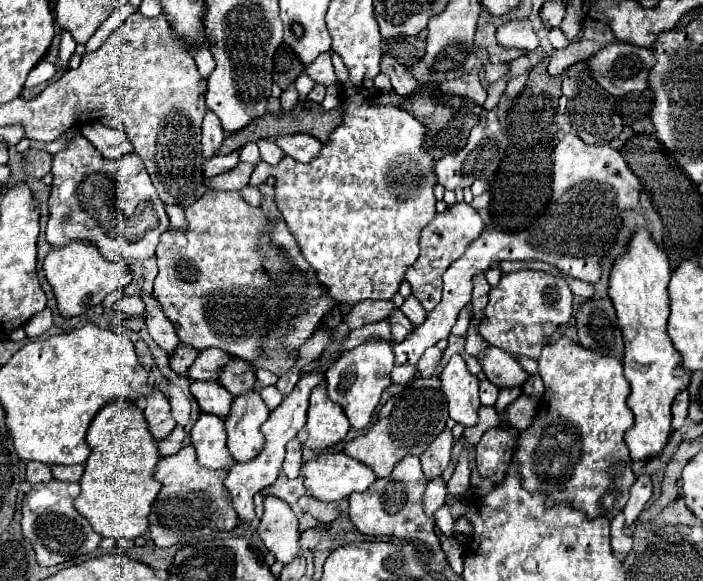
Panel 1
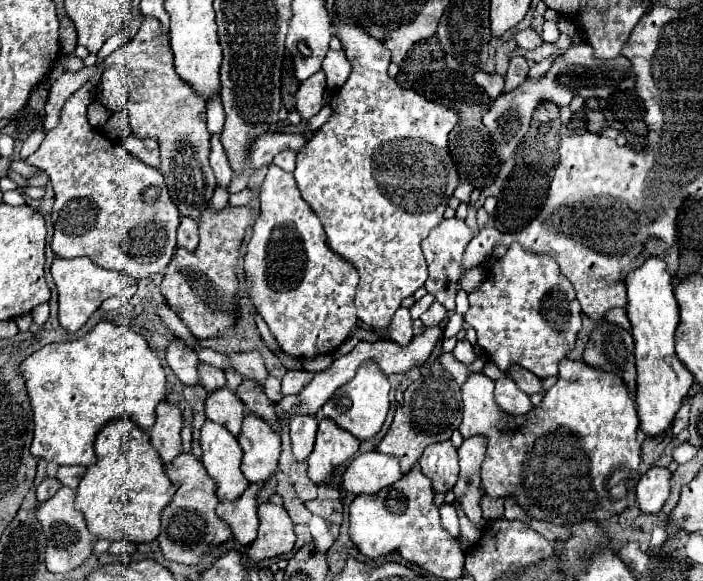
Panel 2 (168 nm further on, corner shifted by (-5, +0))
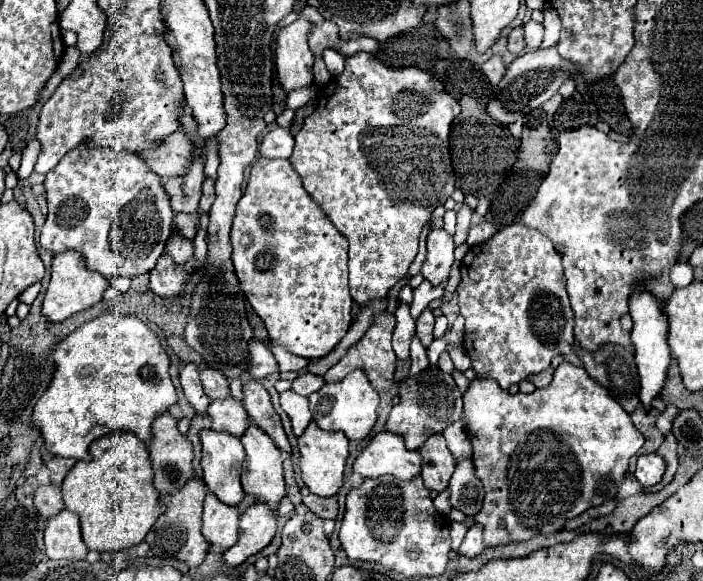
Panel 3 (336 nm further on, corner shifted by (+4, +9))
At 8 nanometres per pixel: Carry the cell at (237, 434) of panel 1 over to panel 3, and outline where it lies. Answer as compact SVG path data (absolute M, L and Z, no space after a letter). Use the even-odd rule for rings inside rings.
M254 423L248 425L240 441L246 451L242 463L242 489L276 509L278 501L286 495L280 449L272 443L272 437Z

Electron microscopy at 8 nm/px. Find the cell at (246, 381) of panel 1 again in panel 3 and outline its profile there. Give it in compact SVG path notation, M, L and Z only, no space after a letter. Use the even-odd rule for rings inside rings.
M248 379L248 381L244 383L244 389L242 389L242 391L244 391L242 405L244 405L248 417L250 417L262 431L266 431L282 451L290 453L290 443L288 443L286 433L284 433L284 429L282 429L280 417L278 417L278 413L274 411L272 403L270 403L268 391L266 391L258 381L254 381L254 379Z

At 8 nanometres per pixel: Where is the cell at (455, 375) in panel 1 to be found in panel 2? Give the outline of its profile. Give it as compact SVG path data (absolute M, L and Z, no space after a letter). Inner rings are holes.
M563 360L557 384L545 392L539 406L523 416L503 412L493 398L493 380L485 374L471 374L461 388L463 422L459 432L463 438L483 436L487 440L485 460L481 464L483 492L491 498L515 498L515 502L535 520L557 526L579 524L585 520L609 520L635 504L635 486L639 482L641 444L637 438L639 418L629 390L609 372L589 368L585 362Z

